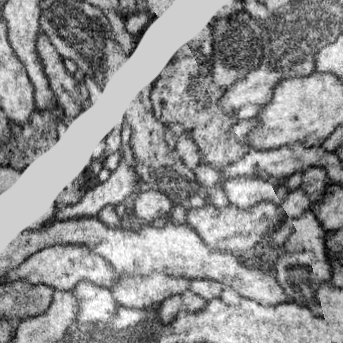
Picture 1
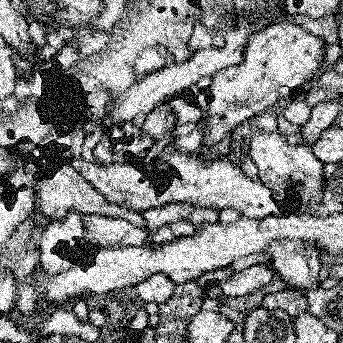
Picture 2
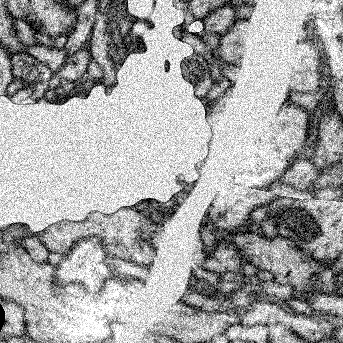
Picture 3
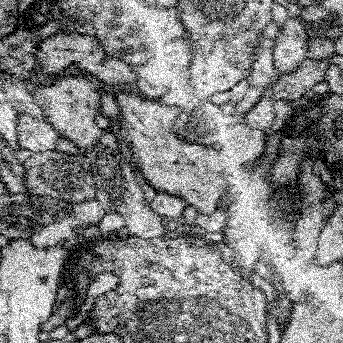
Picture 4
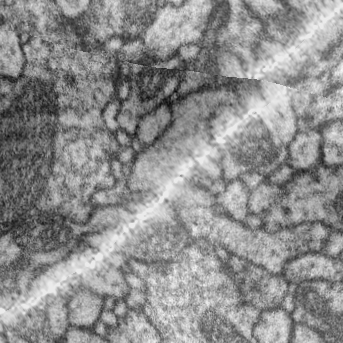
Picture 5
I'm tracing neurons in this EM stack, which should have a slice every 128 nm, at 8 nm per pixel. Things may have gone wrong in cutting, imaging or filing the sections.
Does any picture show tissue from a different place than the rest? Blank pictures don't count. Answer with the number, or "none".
none

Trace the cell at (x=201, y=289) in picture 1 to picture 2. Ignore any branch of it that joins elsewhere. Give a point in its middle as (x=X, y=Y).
(x=200, y=218)

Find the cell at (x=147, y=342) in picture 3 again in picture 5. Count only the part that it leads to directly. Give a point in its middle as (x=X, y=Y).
(x=100, y=278)

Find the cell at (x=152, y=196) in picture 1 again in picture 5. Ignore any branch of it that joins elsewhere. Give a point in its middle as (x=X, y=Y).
(x=152, y=126)

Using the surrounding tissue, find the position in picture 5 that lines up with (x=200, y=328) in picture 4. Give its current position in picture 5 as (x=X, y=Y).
(x=26, y=147)

